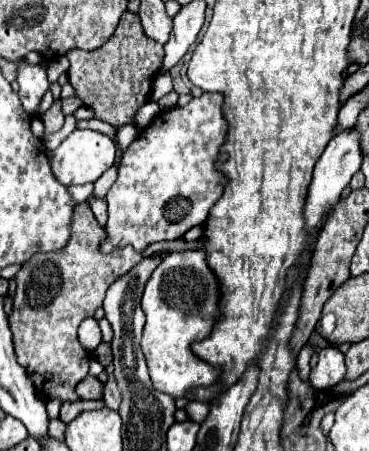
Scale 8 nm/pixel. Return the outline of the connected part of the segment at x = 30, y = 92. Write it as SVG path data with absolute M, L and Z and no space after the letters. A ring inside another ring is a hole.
M21 59L17 63L19 63L17 83L19 83L21 105L31 117L37 117L39 115L41 97L49 89L47 69L43 69L41 65L29 65L25 59Z

